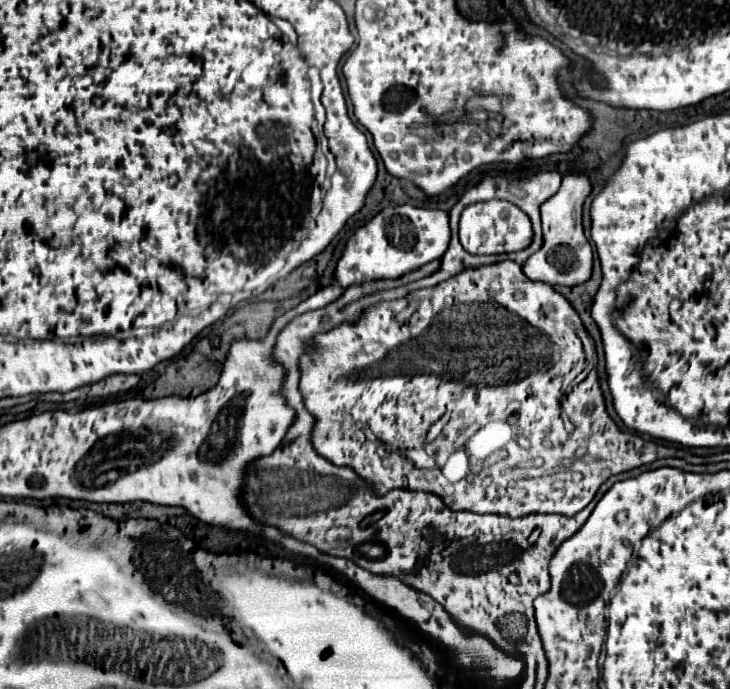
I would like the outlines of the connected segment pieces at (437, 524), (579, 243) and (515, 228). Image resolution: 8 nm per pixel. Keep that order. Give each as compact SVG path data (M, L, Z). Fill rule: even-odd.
M377 281L377 283L363 283L363 287L349 287L341 299L335 303L309 311L305 315L295 317L277 337L277 345L273 351L273 357L281 361L287 367L285 375L285 397L291 403L291 407L297 409L297 419L291 425L291 431L287 431L287 439L279 445L279 451L275 451L269 457L257 459L249 467L249 479L247 479L247 505L253 513L253 517L261 519L261 523L275 525L281 531L303 539L311 545L315 545L319 551L337 555L337 557L347 557L355 561L359 567L367 571L379 571L385 575L399 575L409 587L415 587L427 595L431 595L435 601L443 603L451 615L455 615L455 621L459 625L471 627L473 631L479 631L481 635L487 635L499 649L505 653L519 649L519 631L531 631L531 619L535 619L533 611L533 597L549 591L549 559L551 553L557 551L557 547L569 539L585 521L587 521L587 509L579 511L573 517L559 515L559 513L531 513L519 519L511 519L507 515L479 515L471 511L451 511L443 499L439 499L433 493L425 491L405 491L405 489L393 489L385 493L383 497L375 493L371 483L355 475L351 467L339 467L333 465L331 461L323 459L311 445L311 433L315 427L315 417L305 409L303 397L299 391L299 357L303 351L309 349L313 337L317 333L331 331L339 327L341 323L347 321L341 311L351 305L353 301L367 297L369 289L375 287L395 287L393 283L387 281ZM279 493L293 493L287 495L285 501L279 503ZM271 499L271 511L269 507L263 507L263 501ZM535 529L541 529L539 537L535 543L529 541L531 533ZM507 615L523 615L525 619L505 619Z
M565 175L563 183L559 187L559 193L555 193L547 203L541 207L541 221L543 221L543 247L539 253L531 255L531 261L523 265L523 273L531 281L541 281L547 285L563 285L573 287L581 285L591 279L593 273L593 251L583 235L581 225L581 211L583 203L591 193L589 179L583 175Z
M485 201L485 203L473 203L465 207L459 221L459 239L461 245L473 253L473 255L501 255L501 253L515 253L523 251L531 245L533 239L533 227L529 217L507 201Z

